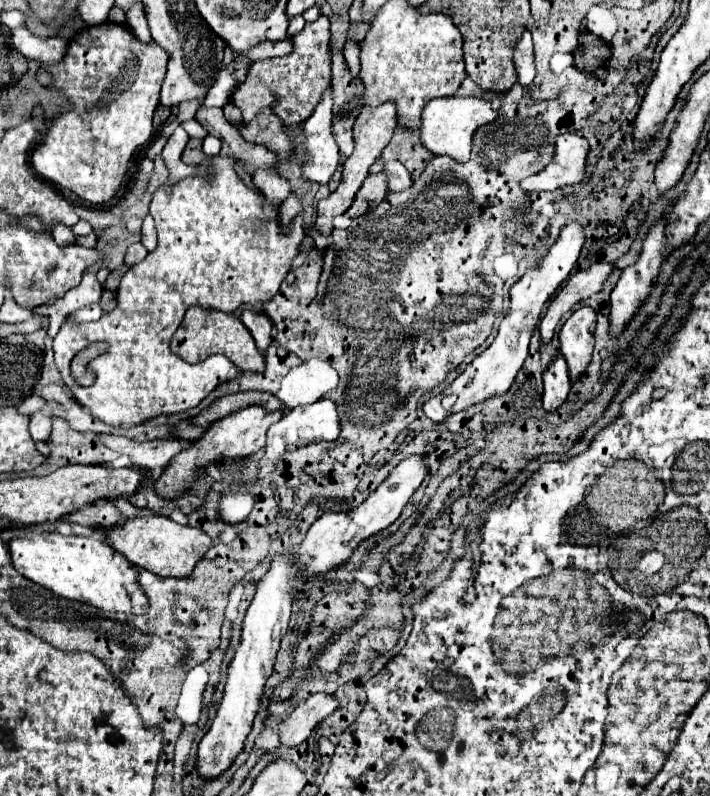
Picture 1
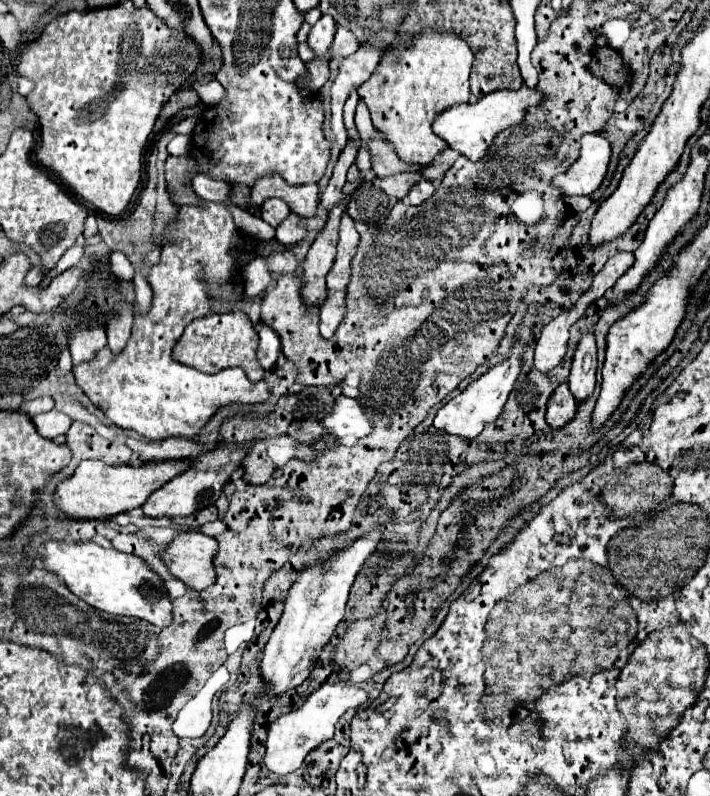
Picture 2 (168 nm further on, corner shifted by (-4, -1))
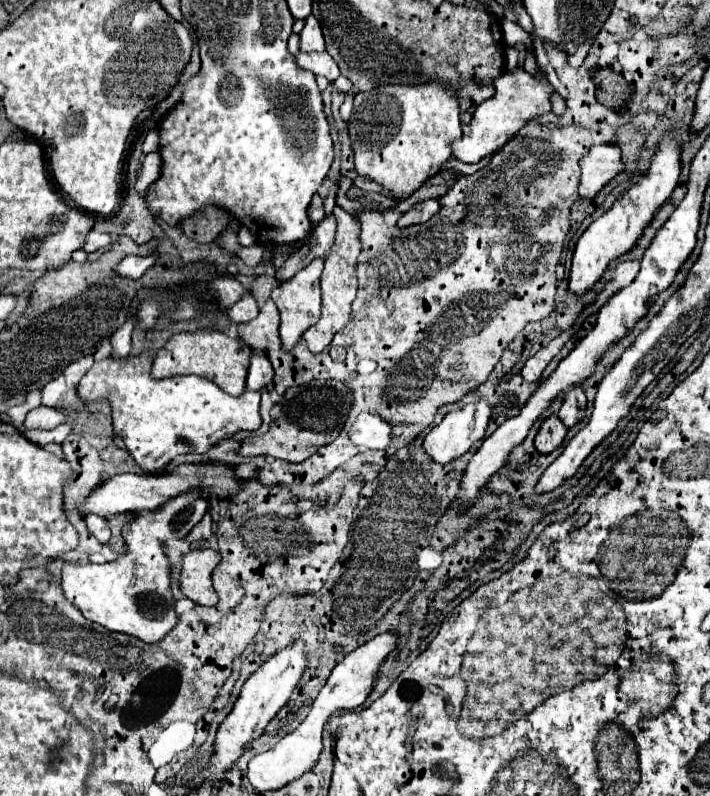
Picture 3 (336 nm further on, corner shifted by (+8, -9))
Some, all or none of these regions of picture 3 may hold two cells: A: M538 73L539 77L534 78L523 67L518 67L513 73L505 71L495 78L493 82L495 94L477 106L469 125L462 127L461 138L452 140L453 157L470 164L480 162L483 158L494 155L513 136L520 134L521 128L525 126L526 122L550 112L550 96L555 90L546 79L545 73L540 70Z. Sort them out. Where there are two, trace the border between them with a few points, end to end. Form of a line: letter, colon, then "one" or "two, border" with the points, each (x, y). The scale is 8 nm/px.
A: one

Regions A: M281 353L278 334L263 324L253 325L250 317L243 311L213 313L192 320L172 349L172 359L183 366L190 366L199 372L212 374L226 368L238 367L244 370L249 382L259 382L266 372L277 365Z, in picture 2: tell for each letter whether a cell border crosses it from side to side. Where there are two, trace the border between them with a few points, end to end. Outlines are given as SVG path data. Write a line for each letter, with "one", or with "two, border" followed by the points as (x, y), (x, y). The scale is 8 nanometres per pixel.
A: two, border (256, 326), (258, 344), (255, 356), (259, 366), (265, 372)

